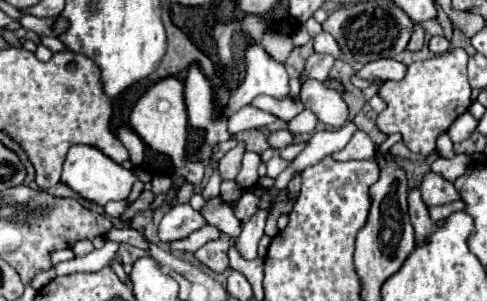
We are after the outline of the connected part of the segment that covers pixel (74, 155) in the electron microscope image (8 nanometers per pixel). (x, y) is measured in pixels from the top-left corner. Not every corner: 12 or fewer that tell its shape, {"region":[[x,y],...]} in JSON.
{"region":[[68,150],[60,180],[98,206],[150,183],[100,150]]}

